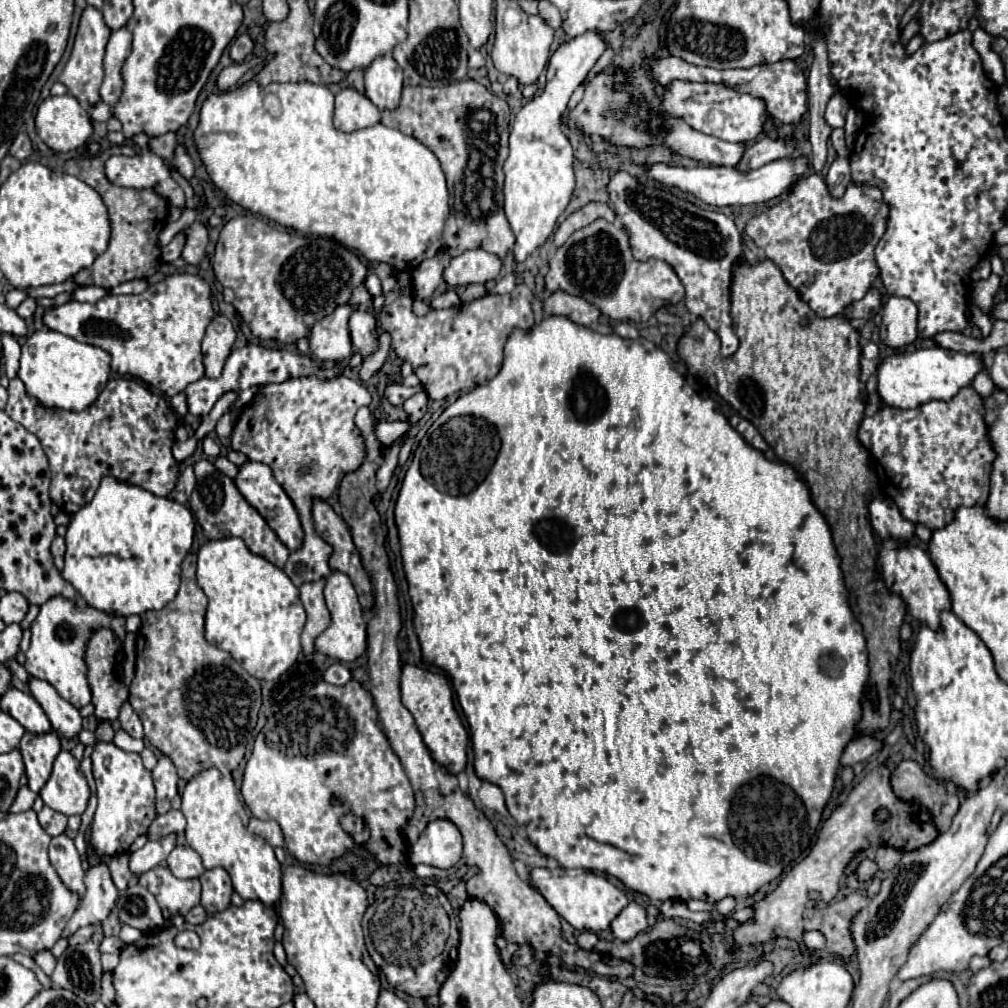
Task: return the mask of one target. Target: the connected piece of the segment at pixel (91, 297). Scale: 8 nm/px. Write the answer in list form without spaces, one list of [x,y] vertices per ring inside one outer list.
[[[77,287],[75,289],[75,301],[87,301],[87,303],[95,303],[101,297],[105,297],[109,291],[101,289],[101,287]]]

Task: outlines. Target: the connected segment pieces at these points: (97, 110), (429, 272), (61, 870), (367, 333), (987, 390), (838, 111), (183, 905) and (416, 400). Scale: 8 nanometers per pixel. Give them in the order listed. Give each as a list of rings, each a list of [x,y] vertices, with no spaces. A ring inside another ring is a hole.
[[[97,103],[95,107],[91,107],[91,117],[95,121],[107,121],[111,115],[113,115],[111,105],[107,105],[107,103]]]
[[[441,251],[433,259],[423,261],[415,271],[413,271],[413,299],[425,301],[431,299],[435,289],[443,281],[443,271],[449,263],[449,253]]]
[[[65,835],[53,837],[51,845],[49,845],[49,859],[51,859],[51,865],[55,867],[57,875],[65,883],[65,887],[75,891],[79,895],[79,901],[81,901],[83,891],[85,891],[85,887],[83,887],[85,871],[83,871],[79,853],[73,845],[73,839],[69,839]]]
[[[355,309],[349,317],[349,335],[353,341],[353,347],[363,355],[371,355],[377,349],[377,337],[375,337],[375,317],[369,311]]]
[[[985,369],[977,373],[977,377],[975,377],[975,381],[973,381],[973,389],[975,389],[981,397],[991,395],[991,391],[995,389],[995,385],[993,385],[993,381],[991,381],[991,377],[989,377],[989,373],[987,373]]]
[[[837,91],[831,101],[827,103],[827,111],[825,111],[825,121],[835,129],[835,127],[845,127],[845,113],[849,109],[847,99]]]
[[[165,865],[139,875],[139,885],[155,895],[165,919],[173,915],[187,915],[195,905],[199,905],[199,879],[177,879]]]
[[[421,391],[413,397],[409,397],[405,403],[403,403],[403,409],[407,411],[411,423],[417,423],[423,415],[425,415],[425,409],[427,409],[427,393]]]

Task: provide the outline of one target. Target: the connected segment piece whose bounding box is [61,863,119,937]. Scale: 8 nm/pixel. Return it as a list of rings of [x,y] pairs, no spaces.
[[[105,863],[89,867],[85,875],[85,885],[87,885],[85,899],[65,925],[61,937],[71,937],[79,927],[105,921],[117,903],[119,891],[111,881],[109,867]]]

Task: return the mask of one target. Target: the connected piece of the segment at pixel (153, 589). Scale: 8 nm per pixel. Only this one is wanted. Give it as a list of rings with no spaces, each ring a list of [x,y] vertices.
[[[105,477],[93,501],[71,517],[65,535],[65,569],[61,575],[77,589],[89,607],[107,615],[129,617],[143,615],[147,611],[159,611],[175,597],[179,589],[181,561],[191,549],[193,535],[195,519],[185,505],[167,497],[155,497],[137,485],[117,481],[115,477]]]

